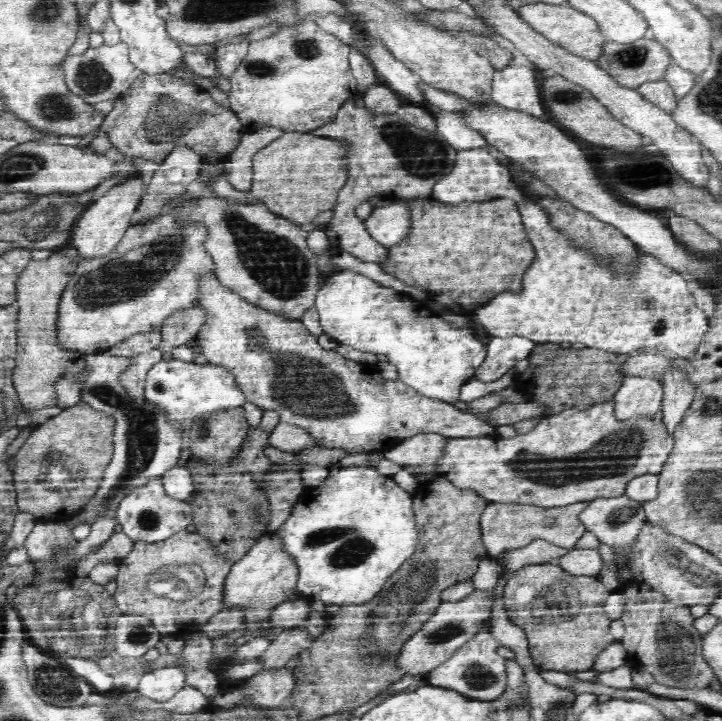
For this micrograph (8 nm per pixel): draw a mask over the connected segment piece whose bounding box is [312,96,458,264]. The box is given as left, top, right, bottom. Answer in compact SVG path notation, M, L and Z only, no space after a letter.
M358 96L343 101L335 116L326 125L315 128L312 132L316 136L335 139L335 142L344 144L344 156L342 158L344 159L344 169L347 171L347 181L343 188L340 189L338 200L333 209L334 216L325 230L330 250L350 253L363 262L388 263L389 250L382 247L379 242L374 240L374 237L370 236L365 222L356 216L356 207L363 202L367 202L372 197L391 196L404 201L432 197L434 184L440 182L452 170L458 151L452 148L450 143L446 142L446 139L438 130L432 132L431 130L416 128L408 121L405 121L397 112L378 113L376 115L376 113L372 113L372 111L368 111L364 107L363 99Z

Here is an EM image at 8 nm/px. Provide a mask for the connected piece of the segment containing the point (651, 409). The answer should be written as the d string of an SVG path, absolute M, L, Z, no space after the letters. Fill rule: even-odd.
M627 375L612 399L617 401L616 416L626 420L633 416L653 417L662 410L663 396L662 381Z

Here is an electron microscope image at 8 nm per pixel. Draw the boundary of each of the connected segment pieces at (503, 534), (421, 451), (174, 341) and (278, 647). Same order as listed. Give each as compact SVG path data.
M589 501L575 502L561 507L540 507L520 503L488 503L481 514L480 524L482 540L490 556L498 557L506 550L516 550L530 544L533 540L544 539L555 545L561 545L570 551L579 542L585 528L579 514L587 507Z
M426 433L410 437L383 454L409 472L436 475L437 465L442 458L448 437Z
M188 307L173 312L162 324L162 340L159 349L168 352L181 344L195 340L205 319L205 311L198 307Z
M304 626L283 630L279 635L274 636L266 652L258 657L263 664L261 672L270 672L270 670L287 667L288 661L293 656L310 648L314 639Z

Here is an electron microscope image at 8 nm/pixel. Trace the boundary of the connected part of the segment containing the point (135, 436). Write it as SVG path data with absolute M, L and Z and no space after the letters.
M104 352L90 353L84 356L87 362L86 378L82 380L82 394L80 394L80 402L89 404L90 407L101 409L111 419L114 419L113 426L113 457L106 467L104 476L100 479L99 487L95 491L95 495L75 514L73 518L68 518L66 524L70 528L78 526L85 522L86 524L94 524L100 518L113 518L117 514L118 504L122 498L129 494L131 490L138 487L144 487L150 480L161 478L170 471L173 466L178 465L178 460L182 456L182 449L187 445L185 427L172 420L168 413L150 401L144 394L130 394L118 382L118 374L116 370L120 370L120 358L118 356L110 356Z

